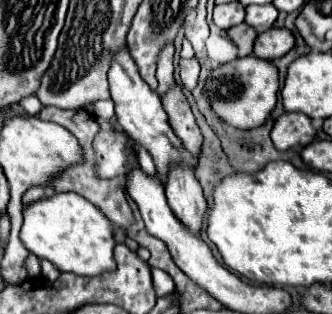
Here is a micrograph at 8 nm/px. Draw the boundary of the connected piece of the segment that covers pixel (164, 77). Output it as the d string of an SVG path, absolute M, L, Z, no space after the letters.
M166 46L164 52L160 52L158 56L158 88L156 88L156 94L162 98L172 86L174 86L174 68L172 68L172 56L174 56L174 46Z

